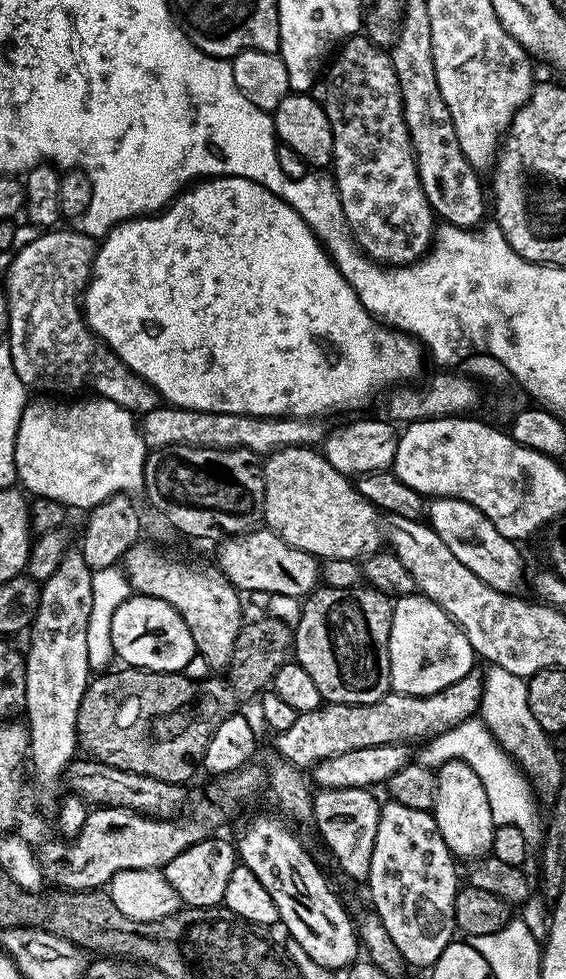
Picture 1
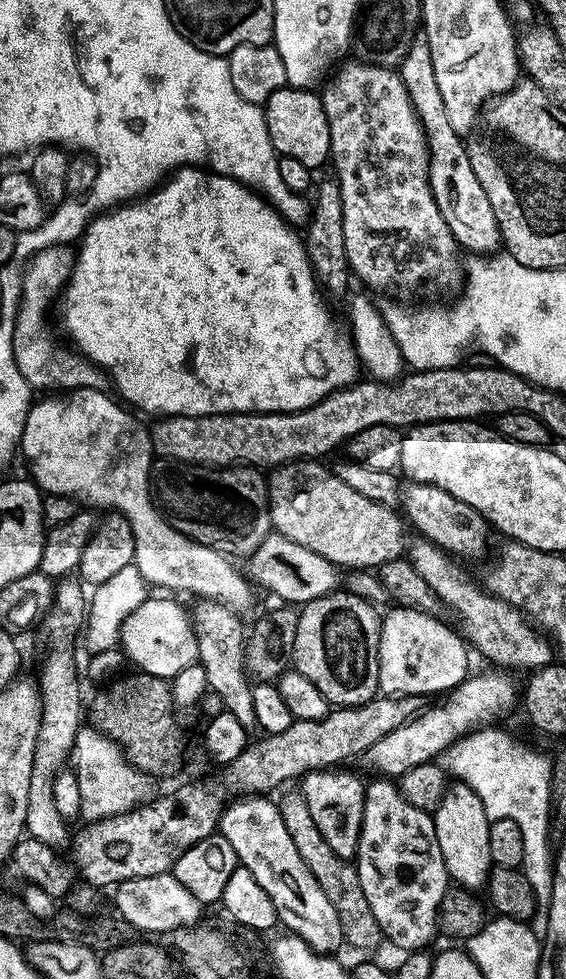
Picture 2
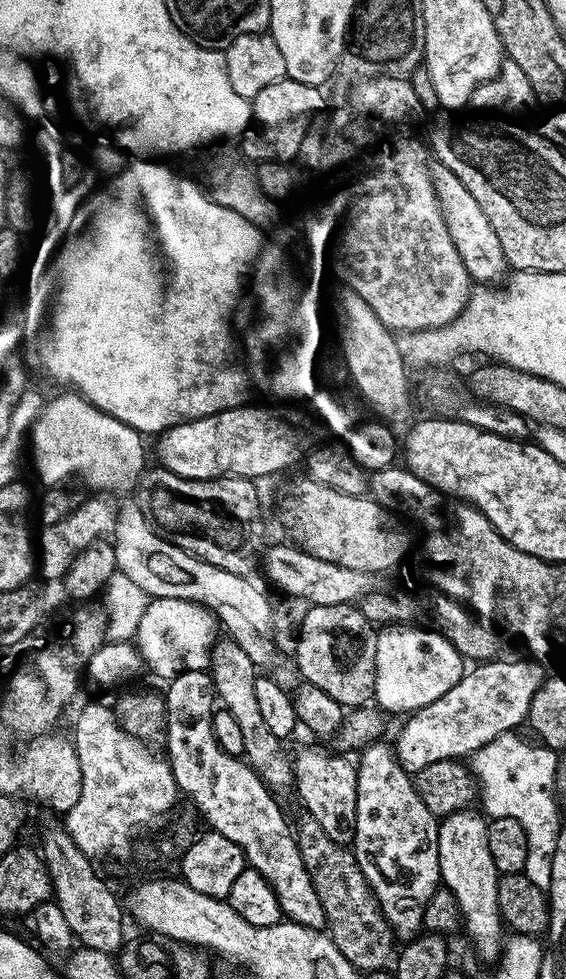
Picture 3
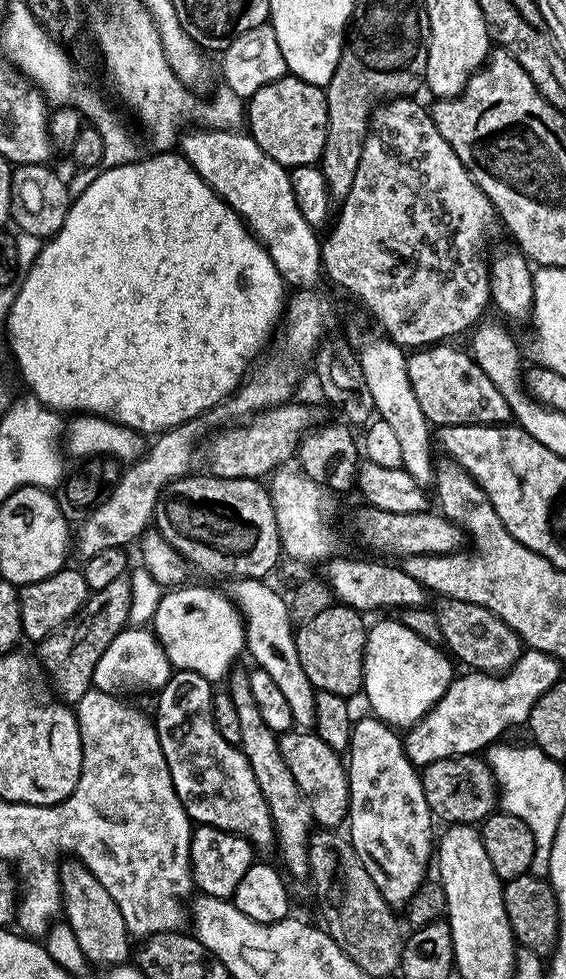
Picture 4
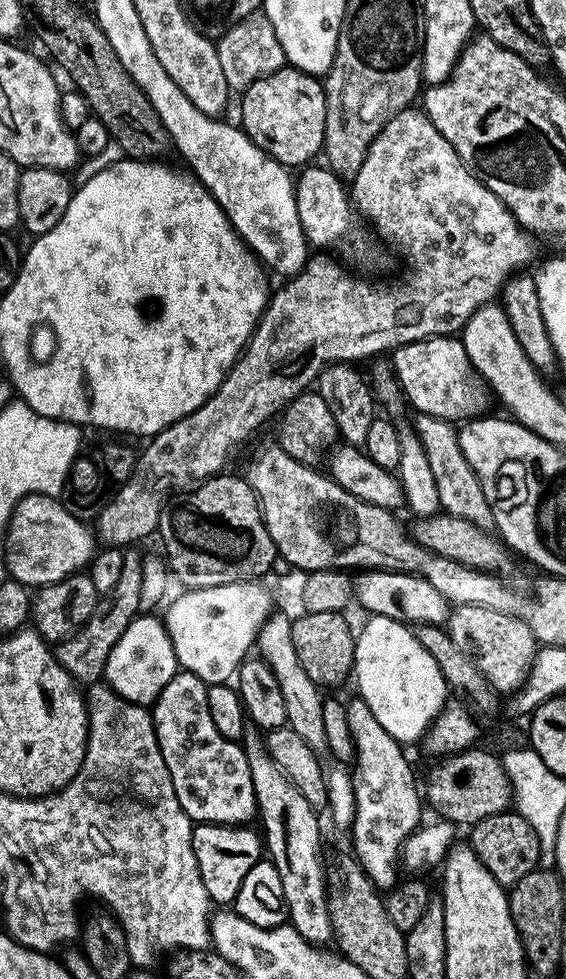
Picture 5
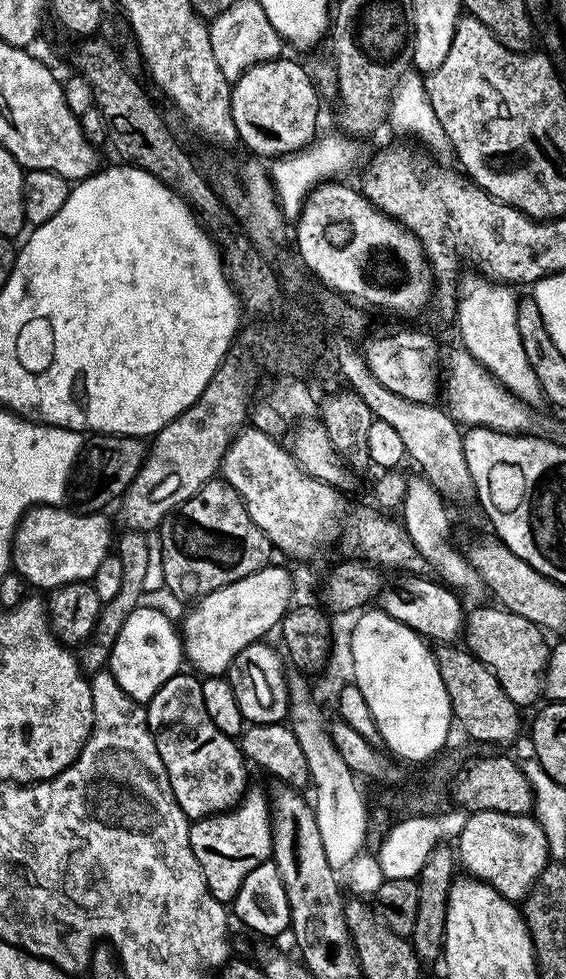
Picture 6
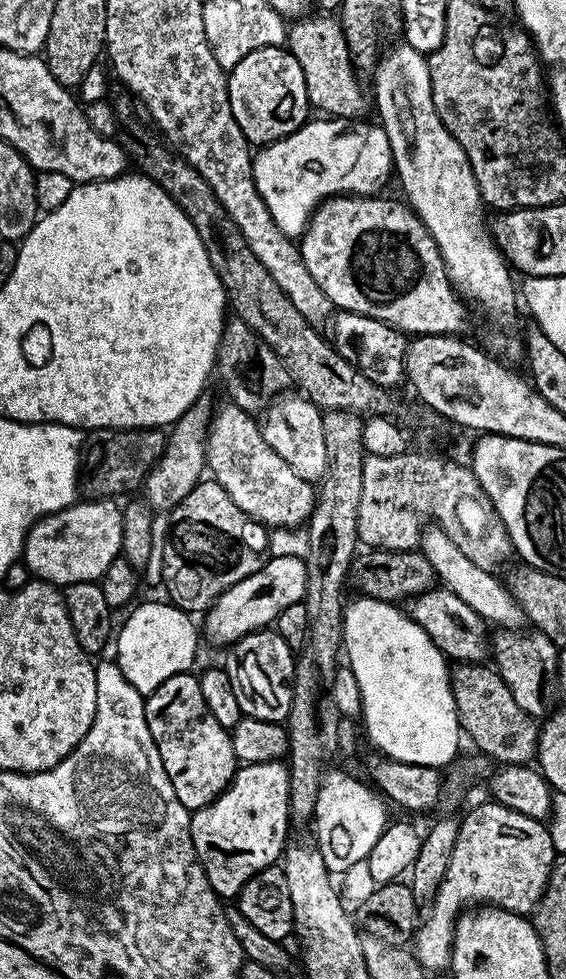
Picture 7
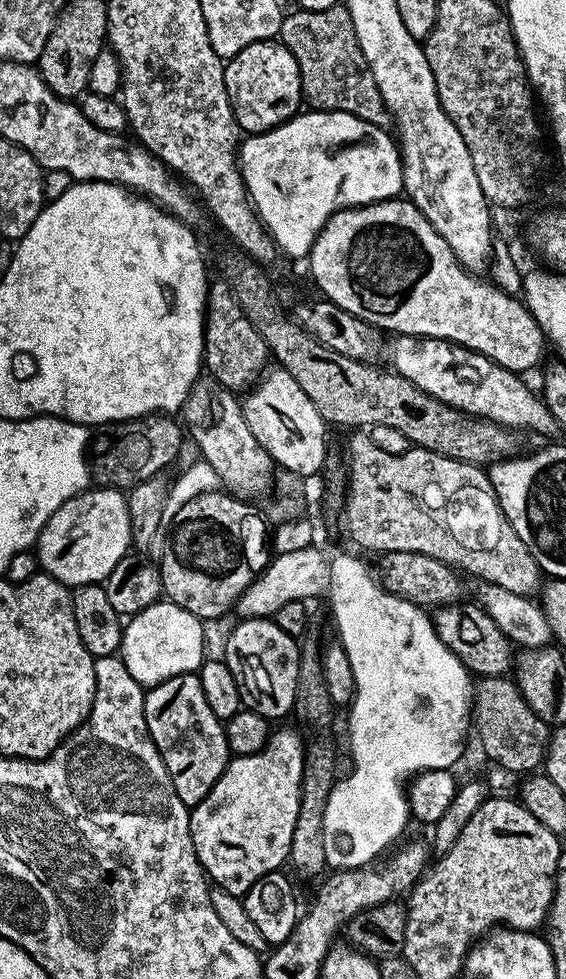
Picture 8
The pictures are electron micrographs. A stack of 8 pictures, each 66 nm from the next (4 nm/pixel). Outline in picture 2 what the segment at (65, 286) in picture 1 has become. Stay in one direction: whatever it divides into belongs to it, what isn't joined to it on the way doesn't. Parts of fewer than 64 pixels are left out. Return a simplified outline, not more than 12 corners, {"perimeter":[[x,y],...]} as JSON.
{"perimeter":[[56,244],[24,271],[13,354],[29,388],[103,389],[87,356],[59,344],[48,307],[72,276]]}

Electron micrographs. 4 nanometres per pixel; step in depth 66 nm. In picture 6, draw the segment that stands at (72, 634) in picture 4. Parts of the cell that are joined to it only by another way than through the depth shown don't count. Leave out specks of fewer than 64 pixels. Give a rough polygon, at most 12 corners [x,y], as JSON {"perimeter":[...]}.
{"perimeter":[[124,530],[114,554],[122,587],[101,607],[96,628],[78,652],[95,674],[146,596],[150,546],[145,533]]}

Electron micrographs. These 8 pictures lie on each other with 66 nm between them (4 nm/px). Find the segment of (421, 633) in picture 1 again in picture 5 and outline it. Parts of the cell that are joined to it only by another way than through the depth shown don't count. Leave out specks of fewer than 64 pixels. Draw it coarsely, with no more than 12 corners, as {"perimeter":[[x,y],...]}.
{"perimeter":[[369,615],[359,699],[401,744],[423,741],[450,689],[413,629]]}

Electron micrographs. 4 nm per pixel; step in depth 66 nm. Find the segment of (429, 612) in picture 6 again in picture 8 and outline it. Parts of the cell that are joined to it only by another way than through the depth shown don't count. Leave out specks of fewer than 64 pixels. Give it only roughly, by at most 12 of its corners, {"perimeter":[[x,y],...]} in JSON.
{"perimeter":[[479,603],[441,604],[438,638],[473,677],[507,677],[514,645]]}

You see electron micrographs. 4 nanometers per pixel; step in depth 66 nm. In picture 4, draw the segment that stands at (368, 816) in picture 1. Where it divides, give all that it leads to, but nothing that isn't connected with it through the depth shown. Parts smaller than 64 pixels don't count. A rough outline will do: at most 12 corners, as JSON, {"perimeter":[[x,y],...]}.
{"perimeter":[[312,730],[279,737],[313,821],[348,815],[348,770]]}

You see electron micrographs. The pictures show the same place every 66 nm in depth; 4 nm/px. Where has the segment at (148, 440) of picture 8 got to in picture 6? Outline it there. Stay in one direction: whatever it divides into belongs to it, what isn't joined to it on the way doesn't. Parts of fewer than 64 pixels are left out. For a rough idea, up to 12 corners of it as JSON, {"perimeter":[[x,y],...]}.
{"perimeter":[[96,434],[72,469],[70,504],[103,513],[144,464],[139,436]]}

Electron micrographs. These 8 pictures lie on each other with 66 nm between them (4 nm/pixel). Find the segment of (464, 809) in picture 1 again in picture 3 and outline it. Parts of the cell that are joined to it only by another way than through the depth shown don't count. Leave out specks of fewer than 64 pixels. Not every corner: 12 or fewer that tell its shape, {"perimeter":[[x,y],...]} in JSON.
{"perimeter":[[479,811],[439,821],[443,887],[482,959],[502,952],[500,876]]}

